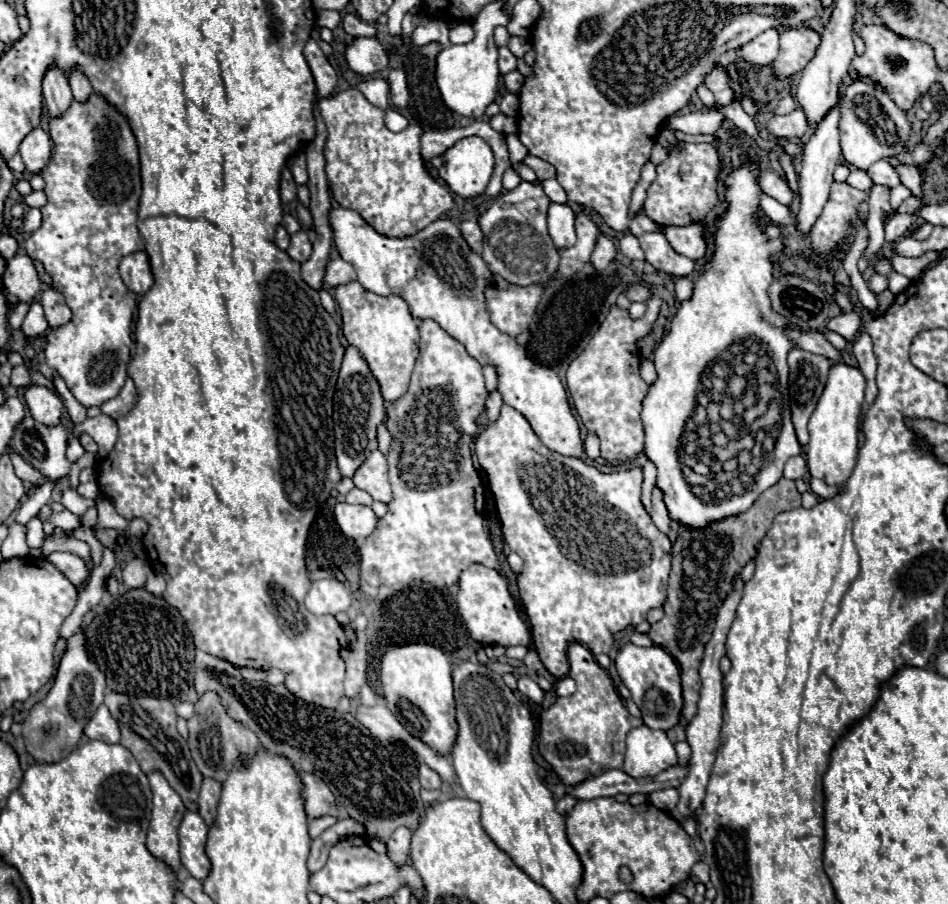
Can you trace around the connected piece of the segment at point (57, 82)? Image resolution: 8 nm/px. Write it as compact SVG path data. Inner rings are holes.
M50 68L42 84L44 84L44 104L48 110L48 116L50 118L62 116L74 100L68 88L68 80L58 68Z

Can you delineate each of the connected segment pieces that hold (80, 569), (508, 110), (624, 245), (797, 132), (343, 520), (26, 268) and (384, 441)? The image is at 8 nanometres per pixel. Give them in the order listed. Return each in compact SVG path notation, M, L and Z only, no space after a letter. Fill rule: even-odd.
M52 552L48 558L48 562L52 562L74 586L80 586L80 582L88 576L90 572L90 564L86 564L82 558L74 556L74 554L66 554L66 552Z
M504 94L500 100L500 110L504 116L518 116L518 96L516 94Z
M624 232L622 240L620 240L620 252L630 260L644 260L644 252L638 244L638 238L630 232Z
M796 108L784 116L772 116L768 122L768 132L776 138L802 138L808 130L806 116L802 108Z
M336 504L334 508L334 518L340 526L340 530L348 538L366 538L374 532L376 528L376 514L372 512L370 506L352 506L352 504Z
M16 254L12 260L8 260L6 274L4 274L4 286L20 302L36 300L40 292L40 278L36 274L36 268L30 256Z
M384 424L378 426L378 450L382 454L388 454L388 448L390 448L390 432Z

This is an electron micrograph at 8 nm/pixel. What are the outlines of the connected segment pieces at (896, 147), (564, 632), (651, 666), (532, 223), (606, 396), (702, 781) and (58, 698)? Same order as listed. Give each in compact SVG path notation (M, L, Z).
M854 82L846 88L844 100L840 102L840 148L848 164L868 170L874 162L900 154L906 146L910 130L906 114L874 84Z
M504 404L500 418L496 422L492 422L486 430L482 430L478 434L478 438L474 440L476 446L476 456L480 466L486 470L488 474L488 484L490 490L494 492L496 498L496 510L500 510L500 522L502 522L502 534L506 544L524 560L524 570L518 574L518 588L520 592L521 603L528 614L530 626L534 626L534 646L536 652L542 660L542 664L546 666L548 672L552 672L556 678L564 678L566 676L566 648L570 642L582 642L586 644L594 654L602 654L602 652L610 652L612 648L612 636L620 630L624 630L626 626L638 626L640 622L646 620L648 610L652 608L660 608L666 600L666 586L668 586L668 572L670 572L670 554L672 554L672 542L670 538L660 532L656 528L656 524L652 522L652 518L648 516L644 504L642 504L642 480L644 474L640 468L628 468L628 470L616 470L610 474L598 472L594 466L582 462L580 458L564 458L552 450L548 450L540 438L534 434L530 422L512 406Z
M632 642L624 644L616 656L616 670L622 682L630 688L632 700L642 712L642 720L652 730L670 730L680 722L680 712L684 708L682 702L682 686L680 686L680 670L676 660L660 646L634 646Z
M520 182L514 190L502 192L490 208L478 218L480 230L484 234L484 252L482 258L488 264L492 274L500 274L504 280L520 286L530 286L534 282L546 282L550 274L556 272L560 254L552 244L552 238L546 230L546 212L550 200L536 182Z
M652 296L648 300L646 314L640 320L632 320L626 310L612 306L610 314L592 336L588 348L568 368L566 382L574 406L588 432L598 434L602 458L608 462L628 462L644 450L644 426L640 420L640 408L648 392L648 384L640 378L638 370L638 340L652 332L660 306L662 300L658 296Z
M740 576L736 578L734 582L734 590L732 594L728 594L728 598L724 600L718 616L716 616L716 626L714 626L714 632L712 632L712 638L710 642L706 644L706 652L704 652L704 660L702 660L702 666L700 666L700 680L702 680L702 690L700 690L700 702L698 702L698 714L692 718L692 722L688 724L686 728L686 736L688 736L688 744L692 748L692 758L690 758L690 764L688 764L688 776L684 778L684 782L678 786L678 792L680 792L680 802L678 806L672 810L672 816L676 820L682 820L686 816L690 816L692 812L696 812L696 808L702 806L702 800L704 800L704 792L706 792L706 784L708 784L708 776L710 776L710 770L712 770L712 764L714 764L714 758L716 758L716 750L720 746L720 730L722 730L722 696L724 696L724 686L722 686L722 672L718 668L718 662L720 658L726 654L726 636L728 636L728 630L732 626L732 620L736 616L736 608L738 608L738 602L742 598L742 580Z
M78 632L72 638L68 638L68 648L60 660L52 690L40 704L32 706L30 714L22 724L24 744L26 750L32 754L32 758L44 764L52 764L68 756L68 752L72 752L72 748L78 746L84 726L88 724L96 708L102 704L104 692L106 692L106 678L98 670L98 666L88 658L84 634Z

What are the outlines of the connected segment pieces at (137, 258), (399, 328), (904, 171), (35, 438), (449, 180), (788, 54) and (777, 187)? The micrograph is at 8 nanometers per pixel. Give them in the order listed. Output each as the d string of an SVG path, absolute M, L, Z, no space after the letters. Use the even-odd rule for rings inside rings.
M134 252L120 260L120 276L134 294L144 294L154 284L146 252Z
M358 282L338 286L334 290L334 298L342 314L342 334L346 336L348 344L358 348L358 352L364 356L370 372L380 384L382 398L392 402L404 396L410 384L410 374L414 370L420 340L418 324L408 312L408 304L404 304L400 296L380 296L368 292Z
M898 164L898 166L894 166L894 170L898 172L898 176L900 176L902 184L904 184L904 186L908 186L908 188L912 190L912 194L916 194L916 196L922 196L922 194L924 194L922 184L920 184L920 174L918 174L918 170L916 170L914 166Z
M28 416L18 424L10 446L44 478L58 480L70 472L70 462L66 460L68 430L62 424L44 426Z
M468 136L458 140L442 154L442 160L444 164L438 174L452 192L462 198L474 198L484 192L492 176L494 154L482 138Z
M786 28L780 32L780 52L772 64L772 72L778 80L790 78L814 58L820 36L812 28Z
M766 170L766 172L760 174L758 184L760 184L762 192L766 192L772 198L776 198L780 204L784 204L784 206L790 206L792 204L792 196L794 194L792 194L792 190L788 188L788 182L782 176Z

